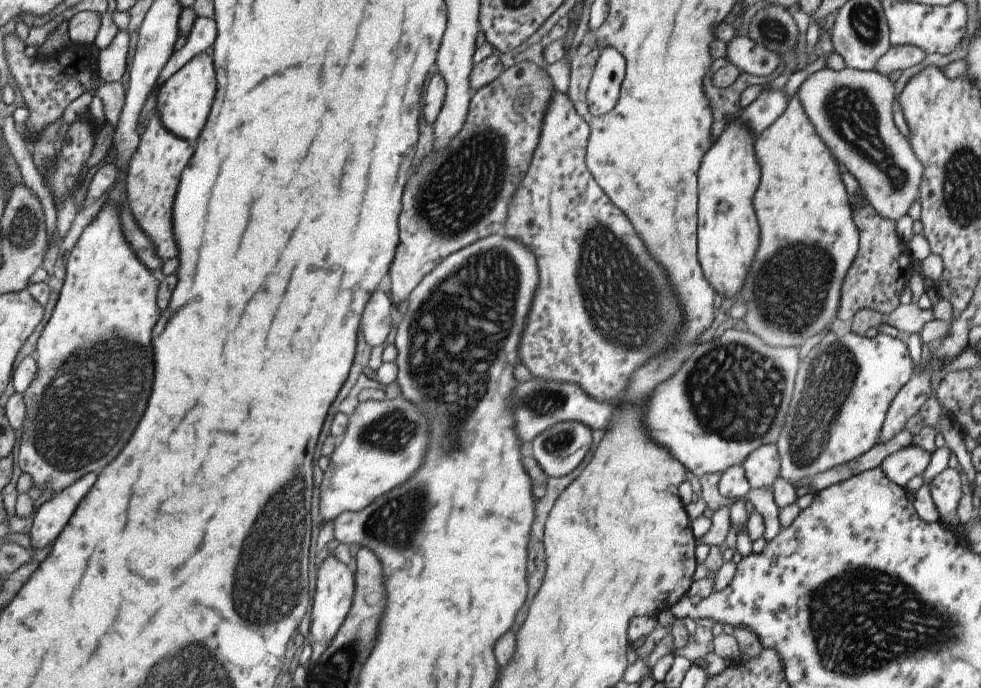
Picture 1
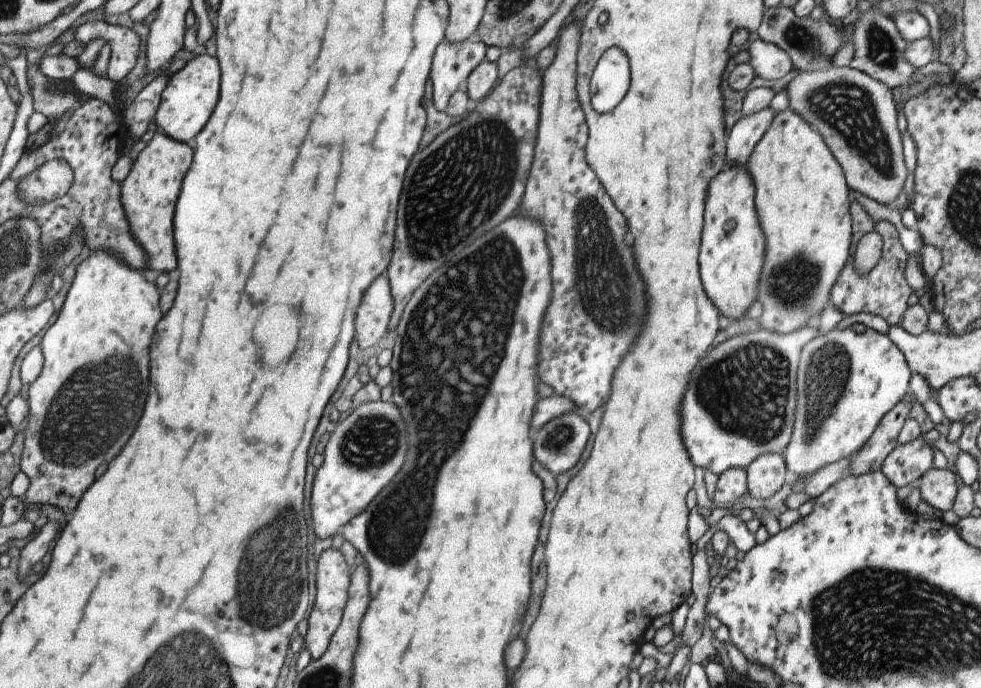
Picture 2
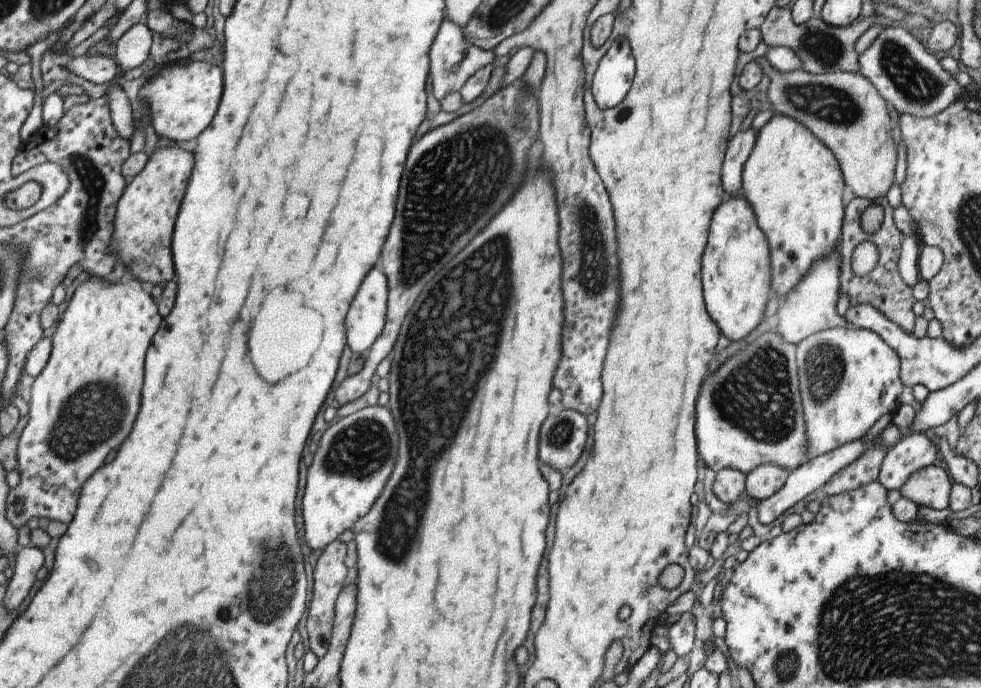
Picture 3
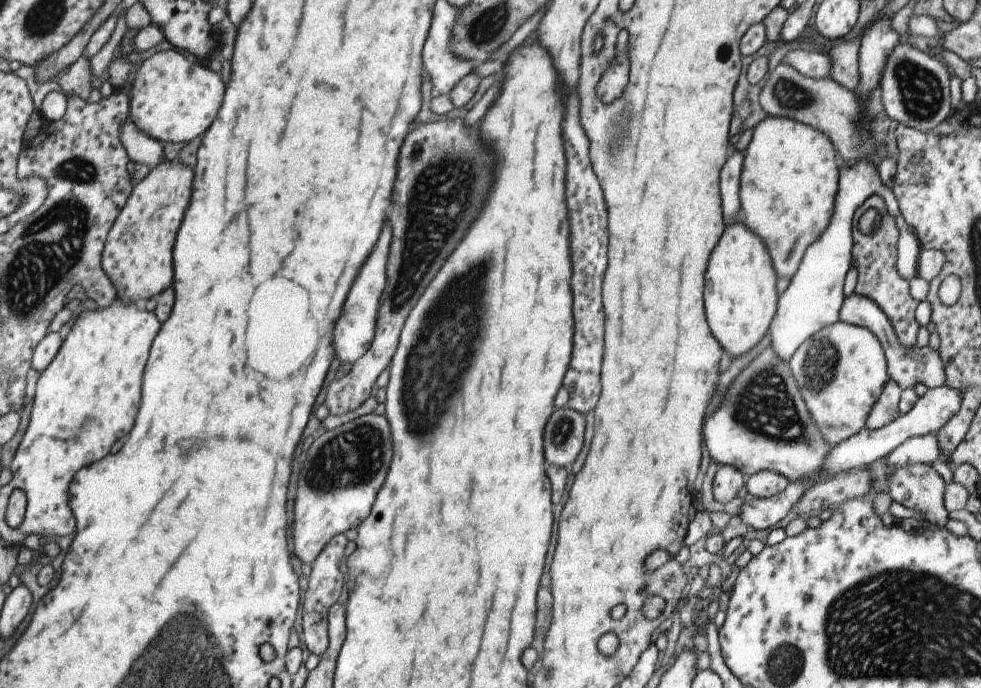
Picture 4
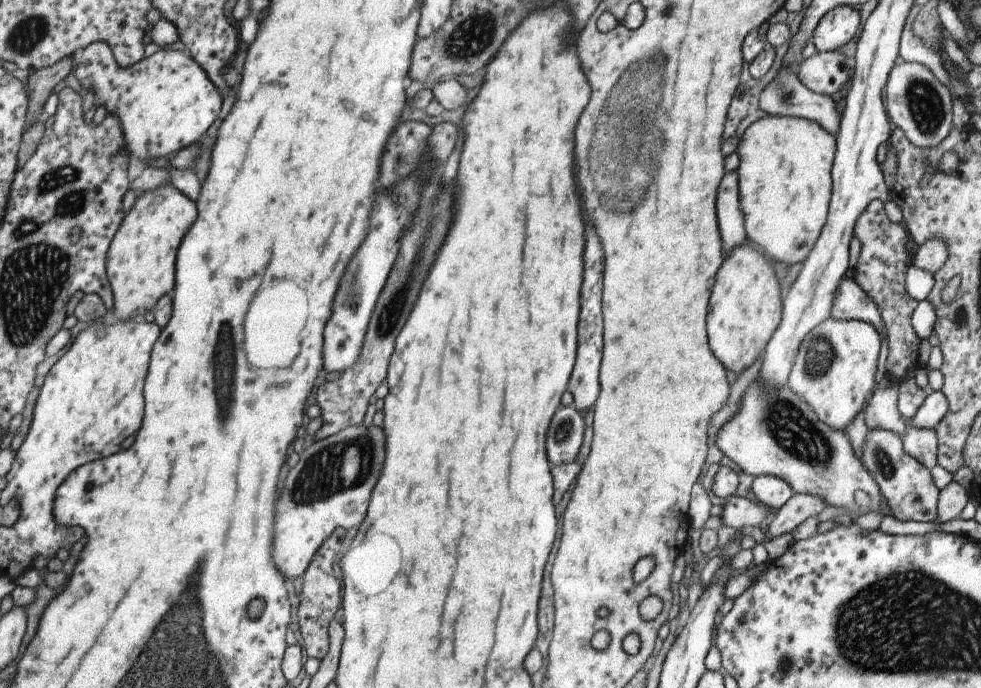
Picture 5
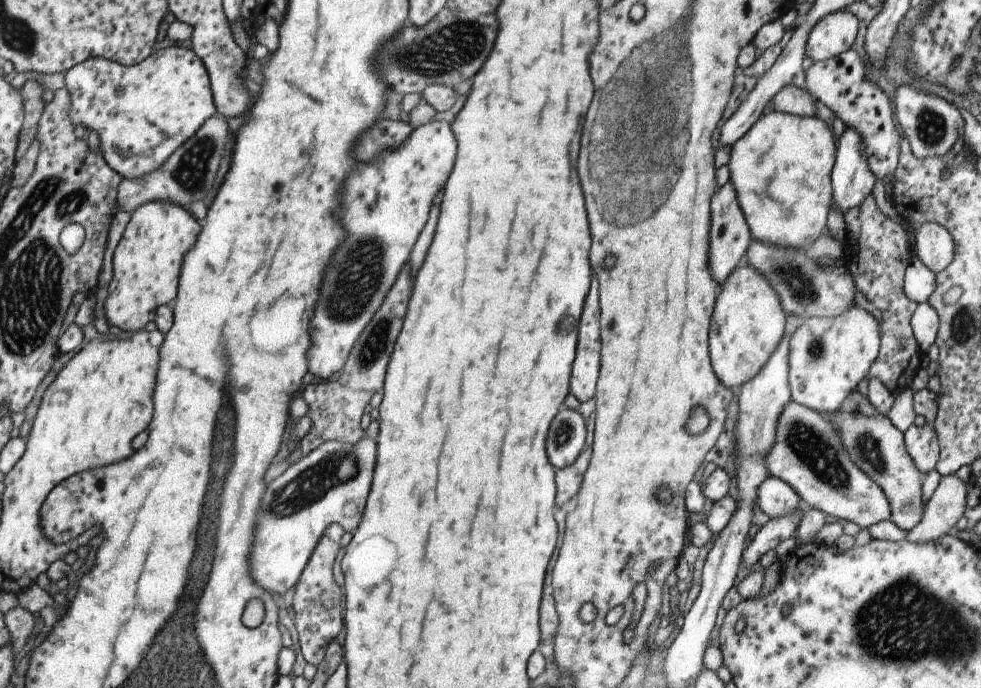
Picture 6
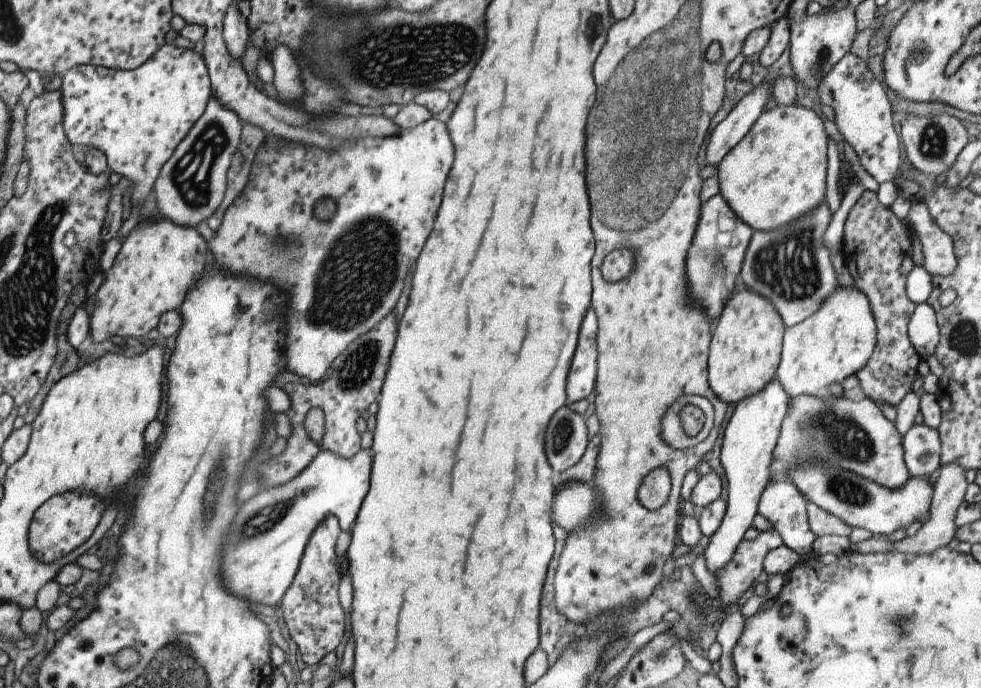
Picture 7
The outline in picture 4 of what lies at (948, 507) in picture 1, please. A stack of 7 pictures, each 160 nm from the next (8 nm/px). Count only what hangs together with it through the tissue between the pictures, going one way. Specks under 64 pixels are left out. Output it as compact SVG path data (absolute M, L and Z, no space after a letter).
M919 463L895 467L892 471L887 471L882 479L884 479L882 484L887 489L891 501L898 502L901 506L913 510L919 518L927 520L929 525L941 528L947 522L948 513L943 504L945 484L931 465Z

